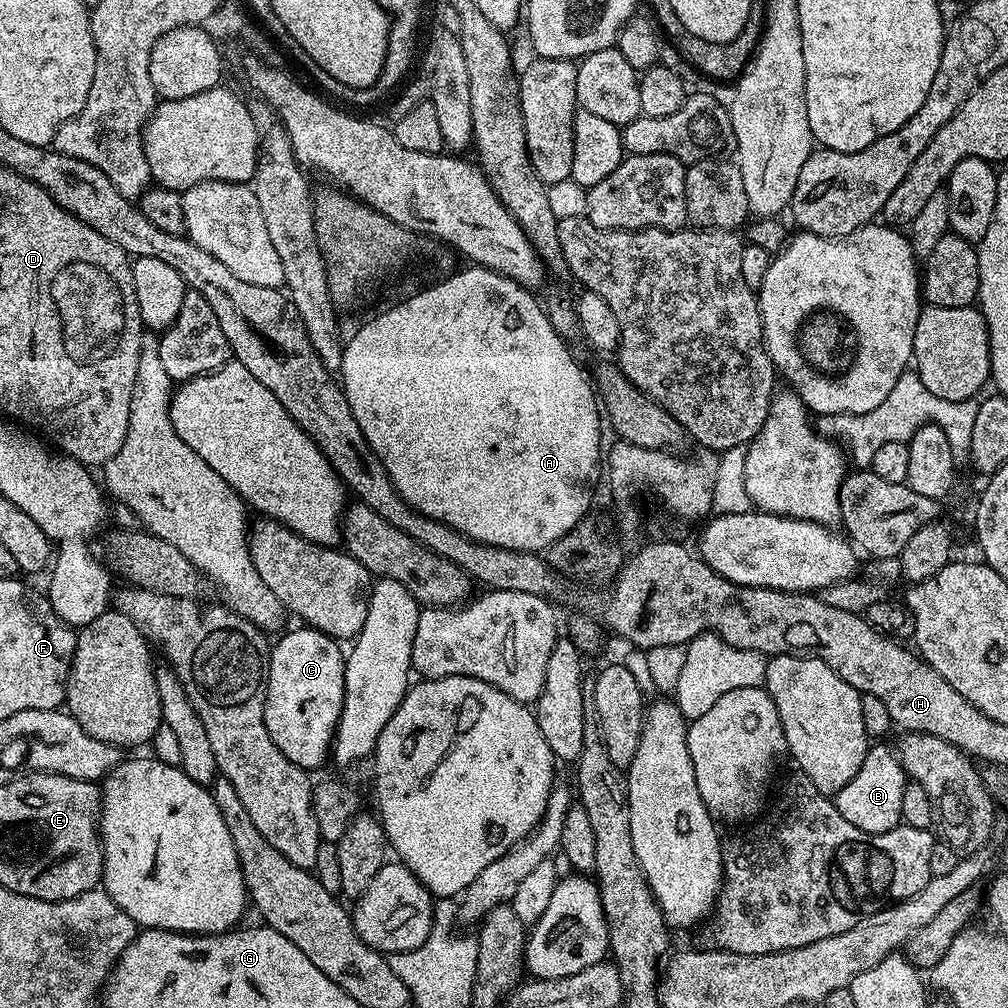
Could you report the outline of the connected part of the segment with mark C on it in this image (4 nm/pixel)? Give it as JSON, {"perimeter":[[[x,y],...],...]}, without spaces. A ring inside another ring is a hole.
{"perimeter":[[[299,627],[293,632],[285,631],[285,636],[271,645],[264,693],[264,721],[274,746],[278,746],[294,766],[313,770],[330,760],[330,749],[344,705],[346,656],[341,645],[331,636],[316,628]]]}

